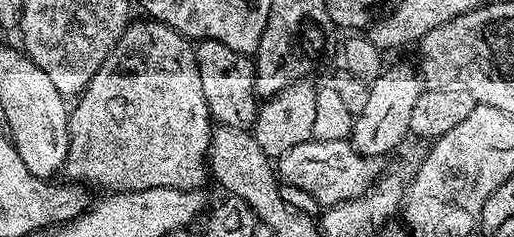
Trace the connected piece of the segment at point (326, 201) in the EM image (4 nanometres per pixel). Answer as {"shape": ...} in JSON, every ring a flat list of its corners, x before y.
{"shape":[[310,140,295,144,286,154,280,155,275,162,275,174,286,186,303,188,316,200,318,207,328,208,345,198,357,198,370,189,374,181,373,166,368,157,358,154,345,140]]}

